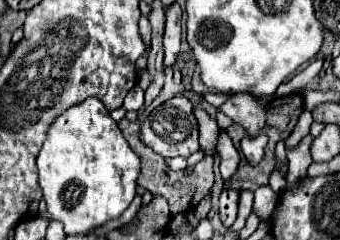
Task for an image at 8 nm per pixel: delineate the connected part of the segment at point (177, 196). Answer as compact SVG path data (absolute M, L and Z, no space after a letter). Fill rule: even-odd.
M122 118L118 122L118 128L122 130L124 138L128 140L130 148L140 156L140 164L142 164L142 172L138 176L138 186L144 188L144 190L150 190L150 192L160 192L168 204L170 204L170 210L192 210L198 206L198 202L210 194L212 190L212 182L214 182L214 174L212 174L212 156L204 156L198 164L194 166L188 166L186 170L182 172L172 172L166 164L166 160L162 156L156 156L150 148L144 148L144 144L138 144L136 142L136 132L140 132L140 122L128 122L126 118Z

